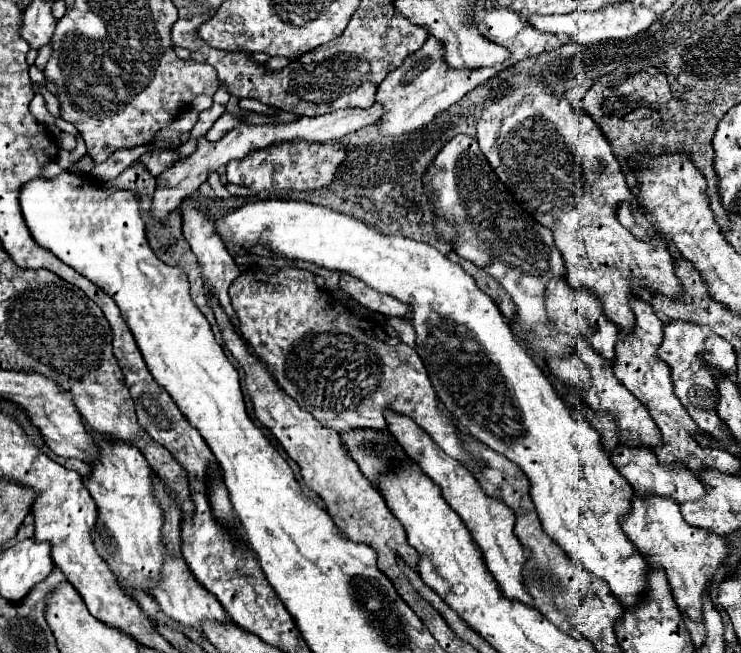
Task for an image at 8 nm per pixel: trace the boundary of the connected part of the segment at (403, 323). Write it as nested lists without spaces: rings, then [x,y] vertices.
[[[389,317],[387,318],[387,322],[399,333],[401,341],[409,345],[411,348],[416,348],[415,330],[407,319],[399,317]]]

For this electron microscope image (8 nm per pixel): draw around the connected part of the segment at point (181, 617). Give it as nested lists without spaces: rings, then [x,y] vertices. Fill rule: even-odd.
[[[165,553],[165,565],[163,565],[163,583],[159,583],[159,587],[155,587],[155,595],[153,595],[161,607],[161,611],[179,621],[185,627],[195,629],[197,633],[203,635],[203,623],[205,621],[219,621],[219,623],[229,623],[227,613],[223,611],[223,607],[219,607],[219,601],[209,593],[203,591],[203,587],[199,587],[199,583],[195,583],[195,577],[189,573],[187,565],[183,559],[173,559],[169,553]]]

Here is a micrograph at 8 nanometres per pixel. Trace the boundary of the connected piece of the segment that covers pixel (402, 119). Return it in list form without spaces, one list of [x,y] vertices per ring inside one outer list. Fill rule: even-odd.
[[[429,37],[415,55],[407,57],[405,63],[391,71],[391,75],[387,75],[387,79],[383,79],[383,83],[379,85],[375,95],[375,103],[383,107],[383,115],[377,121],[379,135],[399,137],[417,131],[419,127],[431,123],[439,111],[445,111],[465,93],[497,75],[497,71],[499,67],[487,71],[447,71],[447,65],[443,63],[443,51],[439,51],[439,43]]]

